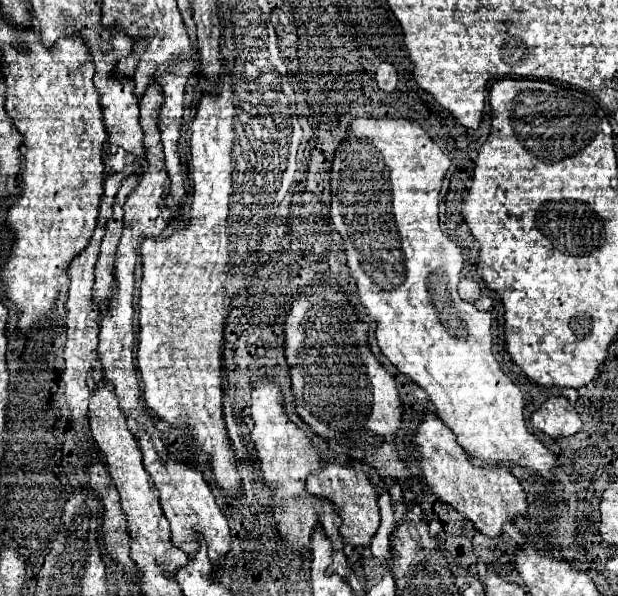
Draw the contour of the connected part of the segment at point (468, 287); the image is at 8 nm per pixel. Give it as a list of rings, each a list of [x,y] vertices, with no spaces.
[[[462,279],[460,285],[458,285],[458,295],[460,295],[460,299],[466,299],[466,301],[474,303],[476,299],[480,299],[482,293],[480,293],[480,287],[478,287],[476,281],[472,281],[472,279]]]

